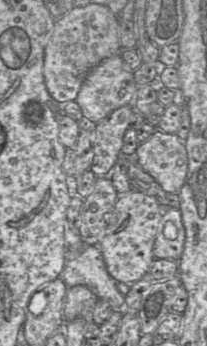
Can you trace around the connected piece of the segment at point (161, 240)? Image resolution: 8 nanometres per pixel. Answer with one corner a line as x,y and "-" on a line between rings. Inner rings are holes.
166,208
154,243
154,257
179,261
184,251
185,239
180,209

